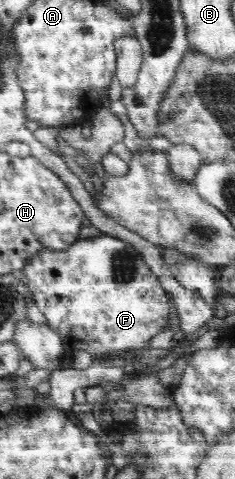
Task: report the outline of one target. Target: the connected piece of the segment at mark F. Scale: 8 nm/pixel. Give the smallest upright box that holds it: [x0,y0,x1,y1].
[20,234,170,360]

